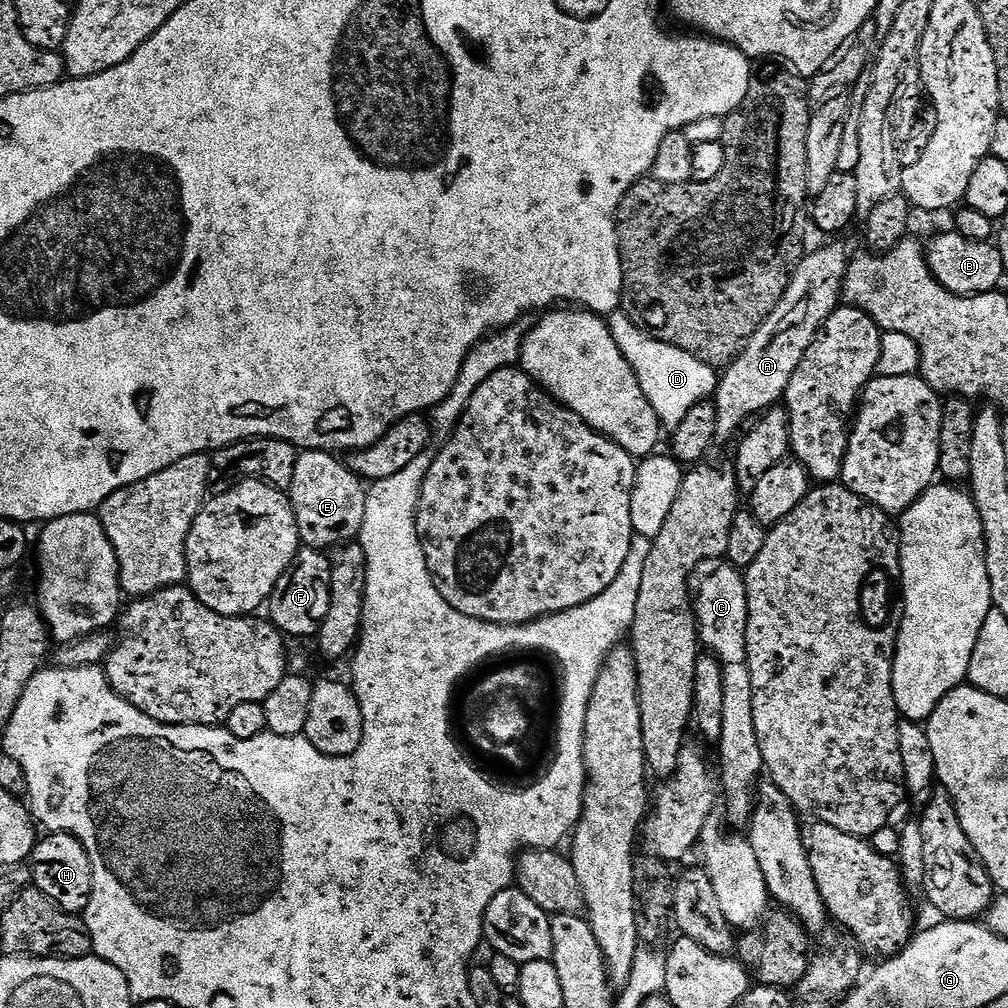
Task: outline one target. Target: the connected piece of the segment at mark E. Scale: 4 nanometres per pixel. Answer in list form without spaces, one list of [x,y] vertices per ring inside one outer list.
[[[301,451],[294,462],[294,478],[292,485],[286,490],[286,495],[292,505],[292,513],[296,519],[300,543],[303,547],[331,550],[339,545],[355,541],[359,537],[364,517],[366,488],[360,477],[355,476],[348,469],[347,463],[333,453]]]

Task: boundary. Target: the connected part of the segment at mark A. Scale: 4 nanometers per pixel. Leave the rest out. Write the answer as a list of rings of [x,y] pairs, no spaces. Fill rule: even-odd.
[[[832,244],[829,248],[820,248],[817,252],[811,252],[809,251],[796,267],[786,286],[786,294],[782,294],[778,306],[774,306],[774,310],[764,319],[762,326],[758,326],[756,333],[749,338],[748,345],[731,364],[723,369],[719,377],[714,393],[717,441],[728,440],[732,435],[735,437],[741,431],[740,423],[747,416],[755,417],[757,414],[763,414],[783,401],[786,386],[790,378],[794,378],[794,370],[798,370],[798,362],[802,362],[805,350],[816,339],[824,320],[830,318],[830,314],[841,303],[844,272],[848,269],[849,253],[844,253],[844,248],[840,244]]]

